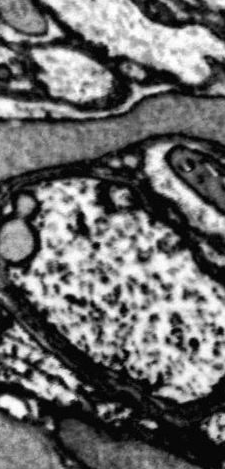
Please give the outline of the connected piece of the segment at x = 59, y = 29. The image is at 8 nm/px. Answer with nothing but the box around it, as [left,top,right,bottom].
[25,18,67,44]

